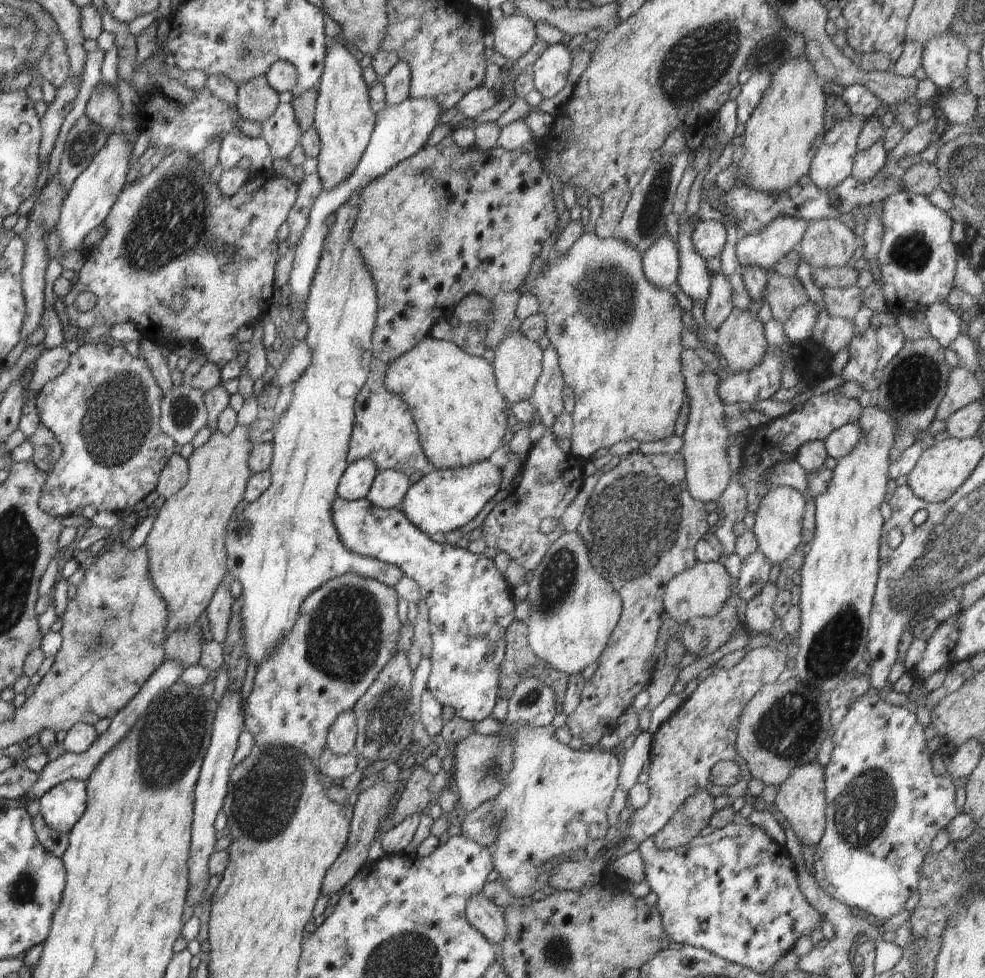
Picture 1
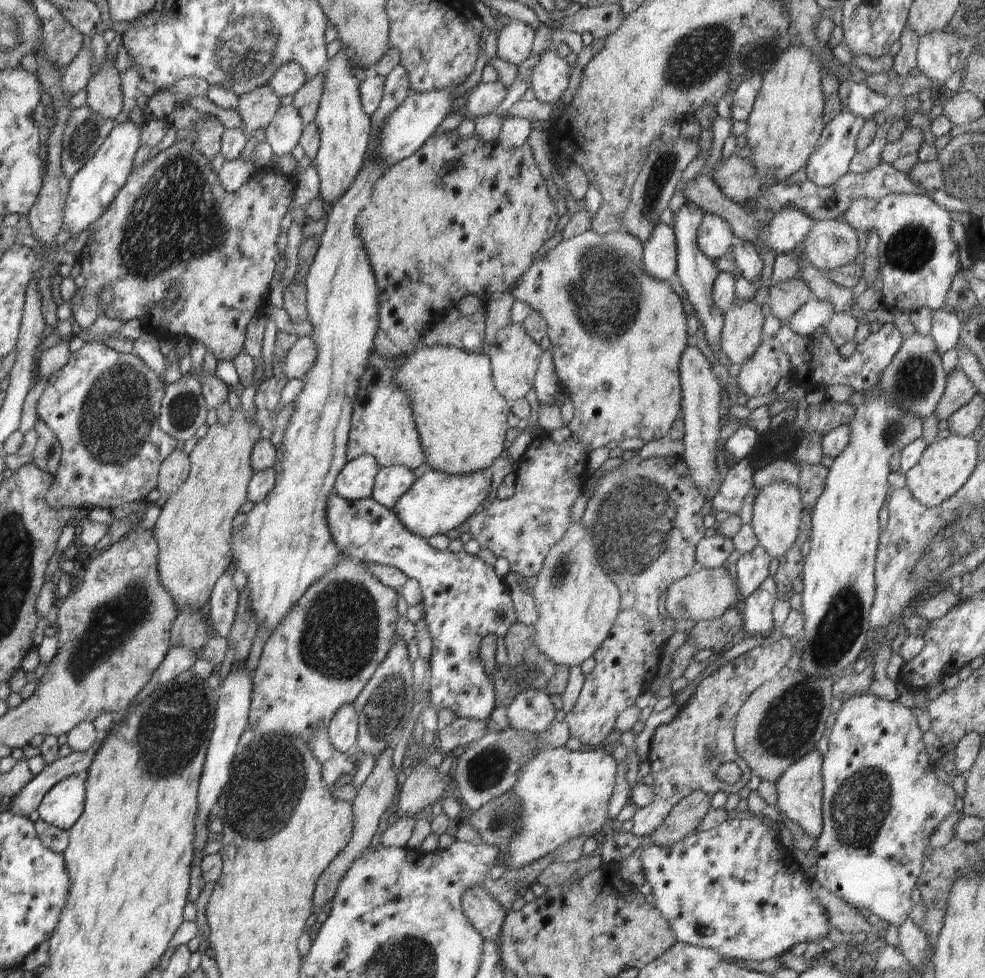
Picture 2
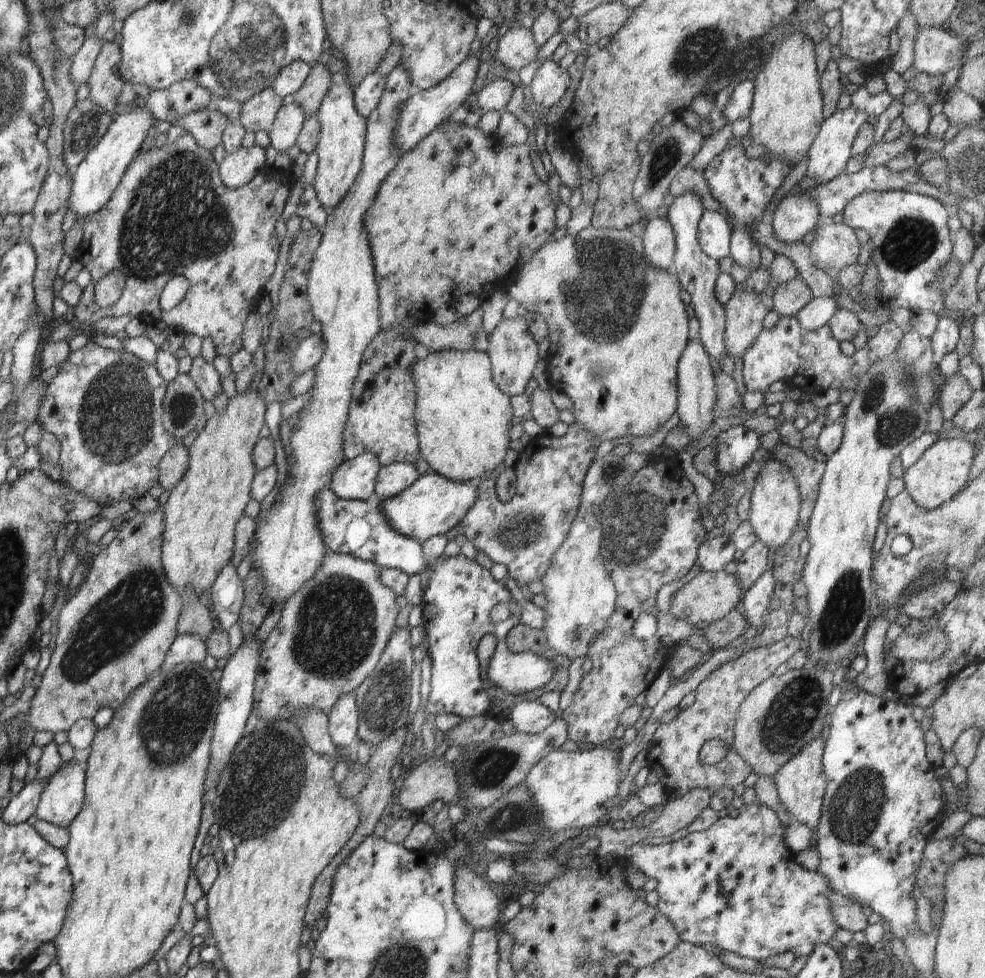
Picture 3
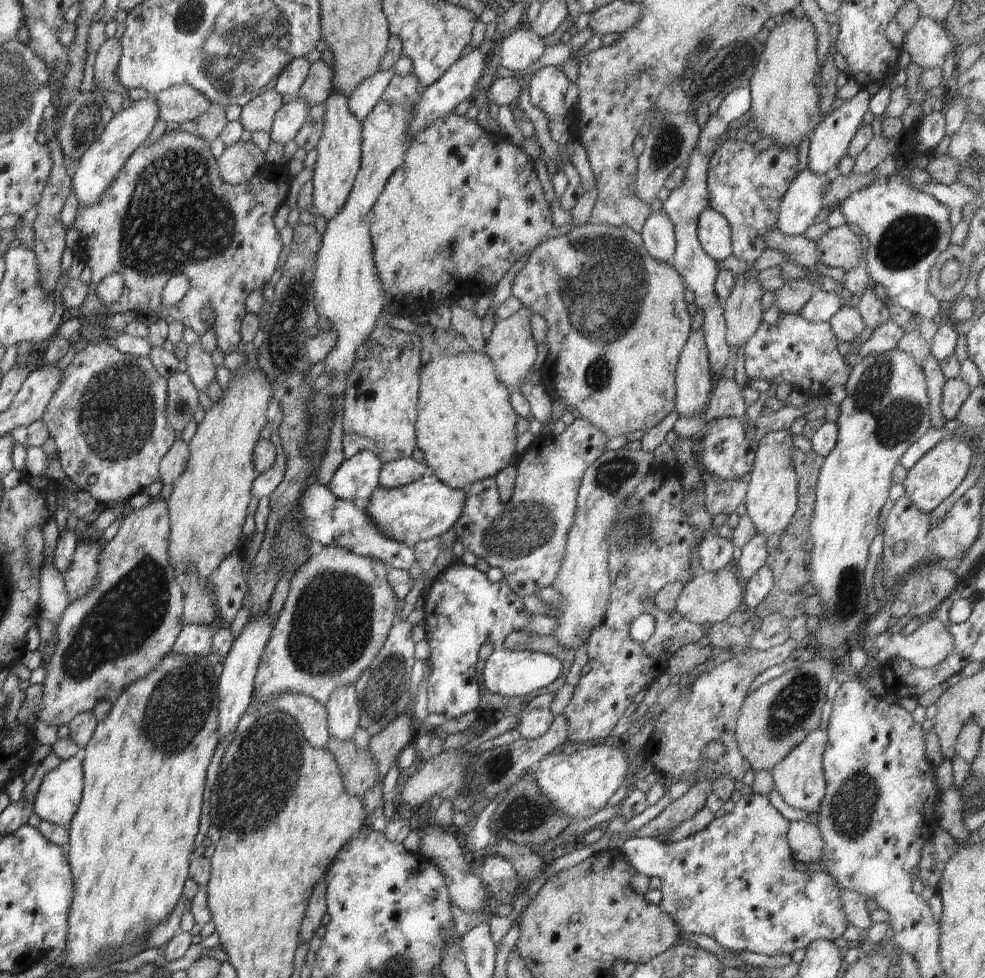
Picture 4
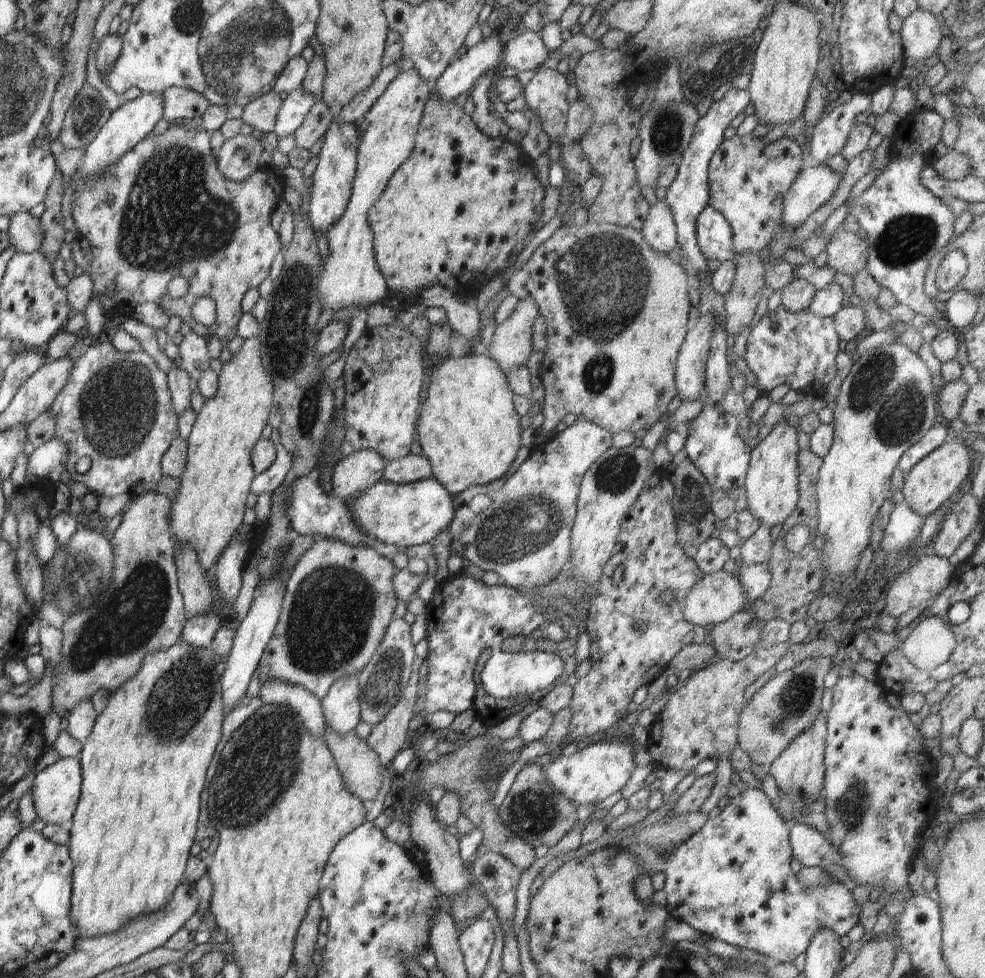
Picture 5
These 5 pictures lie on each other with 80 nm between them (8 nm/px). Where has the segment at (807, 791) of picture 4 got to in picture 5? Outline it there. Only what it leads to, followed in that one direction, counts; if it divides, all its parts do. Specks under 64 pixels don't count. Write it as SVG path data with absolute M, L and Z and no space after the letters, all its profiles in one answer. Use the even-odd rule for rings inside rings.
M820 711L812 726L796 736L768 767L768 772L772 778L775 778L780 791L796 793L801 803L807 803L810 799L816 800L822 794L825 777L826 737L827 715L824 711Z

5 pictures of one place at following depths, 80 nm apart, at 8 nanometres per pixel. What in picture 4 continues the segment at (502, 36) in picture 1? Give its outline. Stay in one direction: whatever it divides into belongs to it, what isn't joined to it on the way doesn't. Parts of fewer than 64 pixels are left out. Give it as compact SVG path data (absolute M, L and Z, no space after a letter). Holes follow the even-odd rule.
M524 25L506 33L500 44L501 66L523 72L532 66L546 50L545 42Z

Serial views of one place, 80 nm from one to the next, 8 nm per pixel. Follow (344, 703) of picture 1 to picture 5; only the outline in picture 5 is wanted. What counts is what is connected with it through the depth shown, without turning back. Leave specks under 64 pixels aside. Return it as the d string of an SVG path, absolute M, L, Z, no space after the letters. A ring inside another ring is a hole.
M326 537L318 538L313 546L302 554L291 573L291 577L287 580L276 628L274 629L270 642L268 642L264 649L259 667L257 668L256 684L258 682L267 681L268 679L278 679L301 686L322 700L335 680L346 675L356 675L358 672L362 671L368 662L370 662L374 652L377 651L378 645L382 642L388 625L393 621L395 616L394 608L396 608L398 601L396 601L397 596L394 590L393 578L397 572L398 569L396 565L388 556L381 555L377 550L365 544L352 546L338 539L327 539Z

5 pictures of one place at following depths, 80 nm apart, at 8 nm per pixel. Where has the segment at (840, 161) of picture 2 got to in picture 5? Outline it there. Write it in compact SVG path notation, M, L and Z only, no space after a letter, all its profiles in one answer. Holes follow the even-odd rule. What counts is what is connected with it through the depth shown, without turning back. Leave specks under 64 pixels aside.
M856 92L848 104L837 106L814 126L808 153L817 166L826 166L828 158L840 155L854 128L854 119L863 111L870 111L870 108L871 94Z

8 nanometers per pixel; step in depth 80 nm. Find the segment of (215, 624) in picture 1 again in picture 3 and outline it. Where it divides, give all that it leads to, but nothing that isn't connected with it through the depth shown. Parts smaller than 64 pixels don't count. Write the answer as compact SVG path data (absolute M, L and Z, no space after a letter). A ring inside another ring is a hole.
M231 563L222 568L206 597L212 607L213 619L218 620L224 632L228 632L239 622L243 602L243 580L238 576L237 568Z

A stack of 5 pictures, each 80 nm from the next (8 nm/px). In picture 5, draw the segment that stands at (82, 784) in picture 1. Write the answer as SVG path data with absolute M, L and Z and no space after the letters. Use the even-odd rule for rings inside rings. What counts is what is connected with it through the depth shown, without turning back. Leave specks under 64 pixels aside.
M62 757L35 775L31 786L33 805L38 818L45 824L60 825L73 817L81 795L81 768L79 757Z

